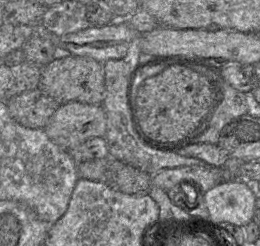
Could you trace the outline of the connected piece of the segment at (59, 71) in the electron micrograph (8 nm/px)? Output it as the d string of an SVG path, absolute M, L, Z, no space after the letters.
M73 54L61 59L54 59L42 68L38 89L55 99L59 104L78 101L102 105L106 96L103 63L88 56Z

